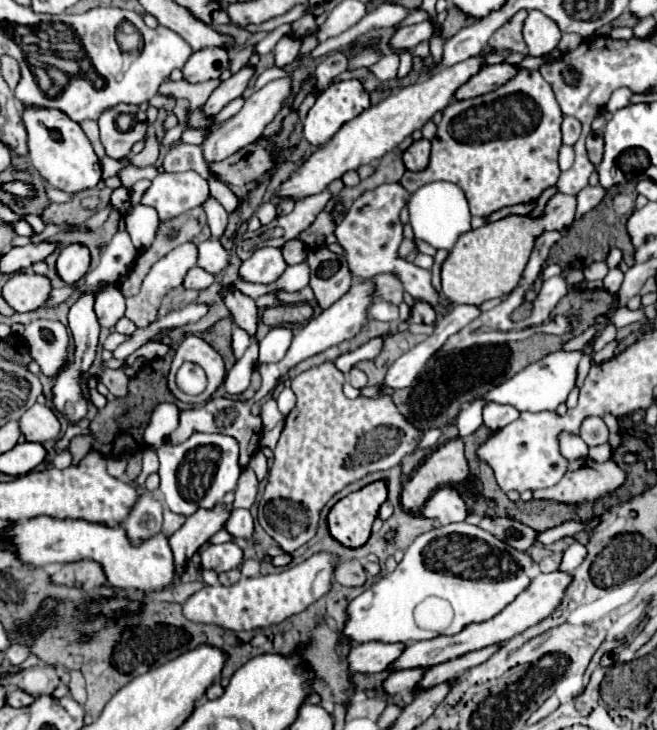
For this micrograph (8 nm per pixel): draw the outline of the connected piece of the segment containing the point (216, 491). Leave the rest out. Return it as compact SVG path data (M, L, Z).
M197 432L183 444L163 444L157 450L157 456L161 460L159 490L163 492L167 506L183 516L191 516L197 508L213 508L225 498L225 494L229 494L237 486L241 474L239 444L233 436L225 434Z

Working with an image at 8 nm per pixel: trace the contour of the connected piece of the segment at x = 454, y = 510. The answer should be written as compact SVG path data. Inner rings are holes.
M443 486L431 494L417 516L439 520L441 524L463 522L467 518L467 504L455 486Z

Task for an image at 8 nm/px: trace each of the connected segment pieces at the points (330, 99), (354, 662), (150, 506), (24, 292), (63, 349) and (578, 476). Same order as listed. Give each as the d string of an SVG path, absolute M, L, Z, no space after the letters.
M359 80L331 84L305 118L303 136L313 146L327 144L335 132L369 108L369 94Z
M363 642L353 646L349 652L349 668L353 672L383 672L387 670L405 650L405 642Z
M145 492L135 504L129 520L125 522L125 534L131 546L139 546L145 540L153 538L155 534L159 534L161 526L163 526L161 502L153 498L151 492Z
M17 272L3 286L3 298L17 312L31 312L45 304L51 294L51 280L33 272Z
M35 320L25 328L23 338L27 340L29 354L39 364L41 372L51 380L57 378L67 364L69 330L61 322Z
M581 458L569 462L569 468L559 484L545 490L535 490L533 498L579 506L581 502L595 502L597 498L615 492L623 482L625 472L613 460L599 464L591 458Z

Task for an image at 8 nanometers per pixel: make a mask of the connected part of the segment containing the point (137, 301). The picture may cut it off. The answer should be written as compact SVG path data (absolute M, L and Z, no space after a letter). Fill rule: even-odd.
M185 242L185 244L177 246L177 248L173 248L169 254L165 254L161 260L157 260L157 262L153 264L153 268L149 270L149 274L145 276L139 294L133 296L133 298L127 298L127 312L125 312L125 316L127 316L135 326L147 326L147 324L155 322L155 320L157 320L157 310L159 310L159 306L161 306L163 296L165 296L167 292L171 292L171 290L175 290L175 288L181 286L185 274L197 264L197 256L199 256L199 254L197 254L197 246L195 246L193 242Z

